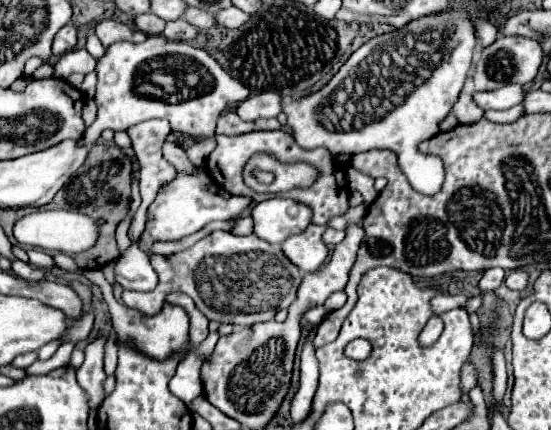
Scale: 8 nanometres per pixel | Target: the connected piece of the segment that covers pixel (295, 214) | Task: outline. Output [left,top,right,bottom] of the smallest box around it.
[254,198,312,244]

